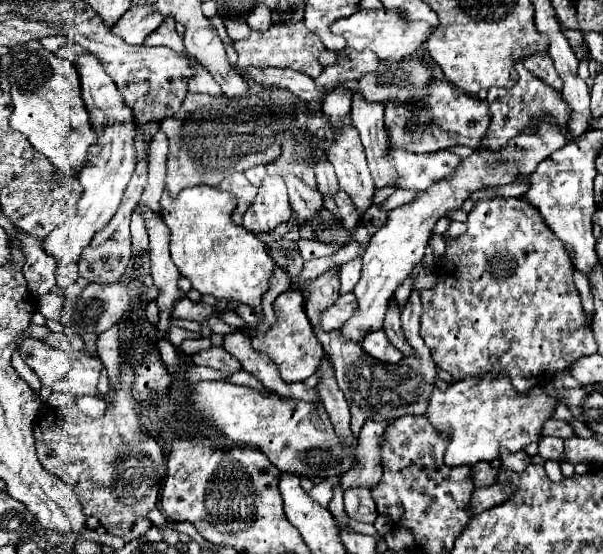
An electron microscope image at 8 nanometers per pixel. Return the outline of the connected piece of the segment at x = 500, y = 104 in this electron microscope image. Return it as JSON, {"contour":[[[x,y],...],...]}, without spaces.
{"contour":[[[521,59],[515,63],[515,69],[519,73],[519,79],[511,89],[489,89],[487,103],[489,103],[491,123],[489,123],[489,129],[487,129],[485,137],[481,139],[481,143],[477,147],[479,151],[503,151],[513,137],[517,137],[525,131],[535,133],[541,119],[551,119],[559,127],[559,131],[565,137],[569,137],[567,123],[571,119],[571,107],[567,107],[563,95],[559,91],[555,91],[553,87],[549,87],[539,77],[531,75],[531,71],[527,71],[523,67]]]}

